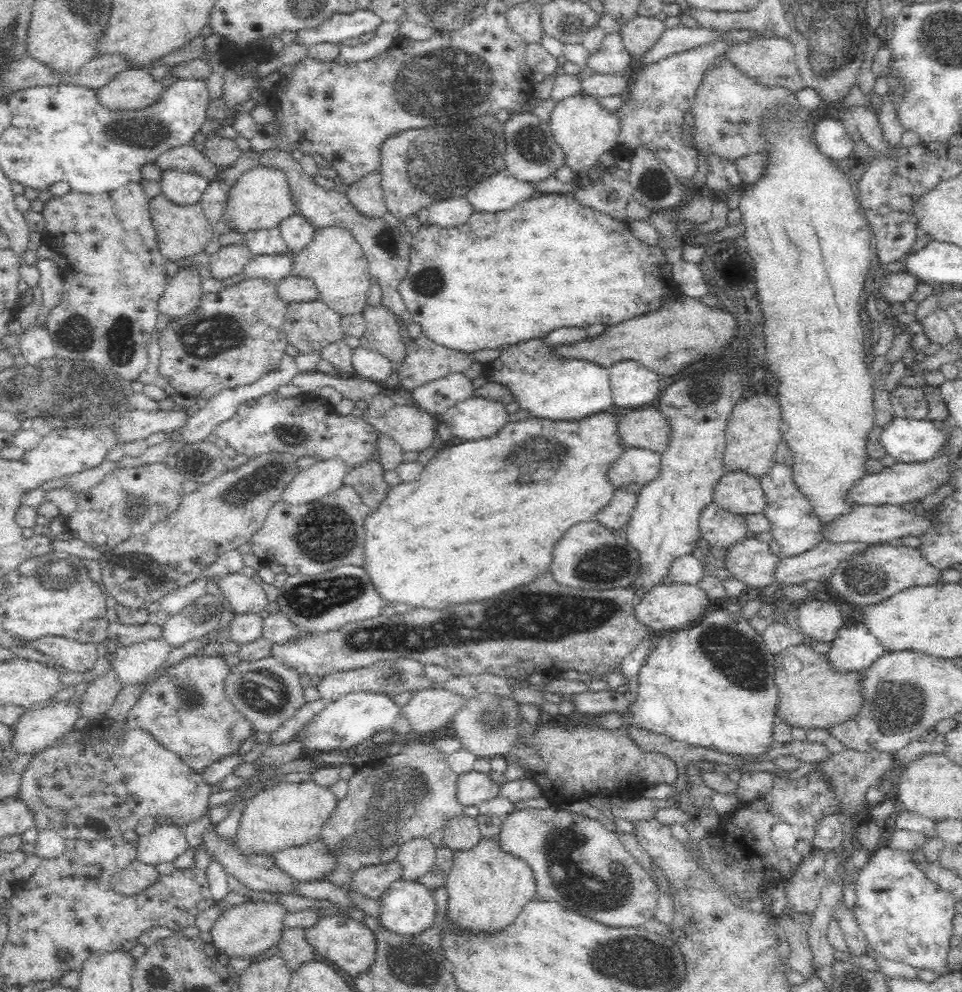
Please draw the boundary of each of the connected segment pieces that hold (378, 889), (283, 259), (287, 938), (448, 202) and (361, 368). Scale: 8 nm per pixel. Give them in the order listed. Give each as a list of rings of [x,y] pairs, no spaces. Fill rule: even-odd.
[[[398,859],[386,864],[362,868],[353,876],[350,889],[356,890],[362,895],[378,899],[386,892],[387,888],[390,888],[392,882],[396,882],[404,874],[402,868],[404,868],[404,865]]]
[[[292,251],[254,256],[242,270],[243,278],[256,277],[273,281],[290,276],[294,266]]]
[[[285,927],[277,946],[291,971],[312,960],[317,953],[306,938],[306,929],[300,927]]]
[[[465,197],[443,198],[428,207],[427,223],[442,228],[452,228],[464,224],[474,213],[472,205]]]
[[[362,346],[352,350],[351,363],[358,377],[374,382],[392,380],[396,368],[386,355],[368,350]]]

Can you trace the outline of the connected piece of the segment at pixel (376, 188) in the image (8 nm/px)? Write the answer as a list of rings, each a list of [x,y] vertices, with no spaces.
[[[382,171],[370,172],[358,181],[346,190],[345,195],[350,203],[366,216],[383,216],[387,205],[384,199]]]

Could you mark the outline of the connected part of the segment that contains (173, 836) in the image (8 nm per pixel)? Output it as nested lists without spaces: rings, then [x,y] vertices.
[[[173,823],[156,825],[150,832],[139,835],[137,859],[151,865],[176,860],[189,847],[184,834],[184,828]]]

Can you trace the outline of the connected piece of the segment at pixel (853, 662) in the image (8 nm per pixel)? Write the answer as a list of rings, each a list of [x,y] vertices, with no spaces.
[[[861,621],[843,626],[832,640],[826,656],[839,672],[851,672],[868,669],[887,651],[880,640],[868,631],[868,625]]]

